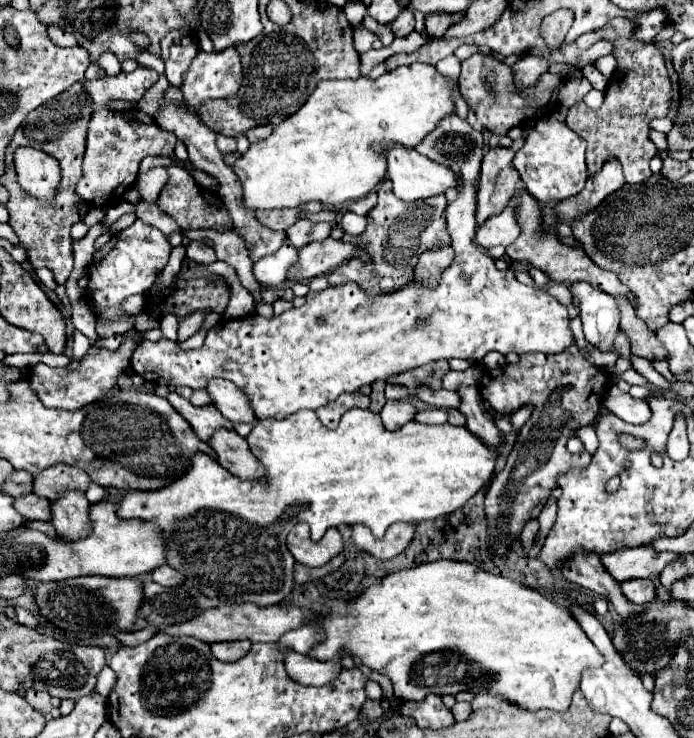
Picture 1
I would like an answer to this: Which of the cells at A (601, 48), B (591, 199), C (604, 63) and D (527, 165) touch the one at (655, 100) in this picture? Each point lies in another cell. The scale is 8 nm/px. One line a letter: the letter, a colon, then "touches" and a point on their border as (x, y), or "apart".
A: touches (607, 41)
B: touches (620, 164)
C: touches (616, 65)
D: touches (585, 143)

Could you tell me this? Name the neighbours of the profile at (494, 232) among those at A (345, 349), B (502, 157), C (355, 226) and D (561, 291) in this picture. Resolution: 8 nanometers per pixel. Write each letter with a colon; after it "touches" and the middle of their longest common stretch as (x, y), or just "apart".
A: touches (476, 243)
B: touches (493, 215)
C: apart
D: apart

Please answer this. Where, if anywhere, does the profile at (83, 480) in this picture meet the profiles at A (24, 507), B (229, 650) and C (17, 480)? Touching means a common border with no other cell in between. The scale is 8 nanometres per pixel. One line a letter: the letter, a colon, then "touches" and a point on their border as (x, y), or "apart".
A: touches (42, 496)
B: apart
C: touches (33, 484)

